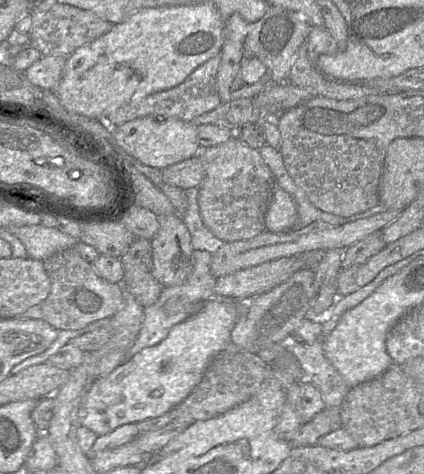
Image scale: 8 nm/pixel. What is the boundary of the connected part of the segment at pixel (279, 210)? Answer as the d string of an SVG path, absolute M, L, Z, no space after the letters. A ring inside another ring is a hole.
M275 185L265 215L266 230L274 233L291 230L297 223L297 206L292 196Z

